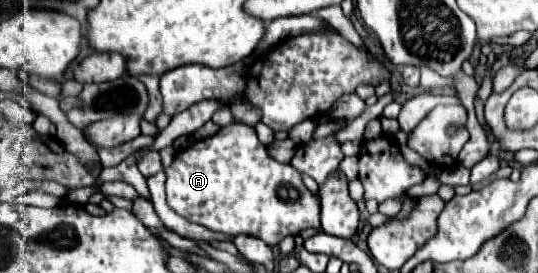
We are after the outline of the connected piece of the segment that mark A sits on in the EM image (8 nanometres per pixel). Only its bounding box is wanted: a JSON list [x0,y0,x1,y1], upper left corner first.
[165,125,319,247]

